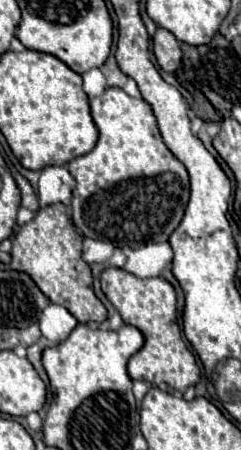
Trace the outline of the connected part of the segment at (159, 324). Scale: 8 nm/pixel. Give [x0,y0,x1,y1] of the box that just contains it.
[100,267,200,393]

